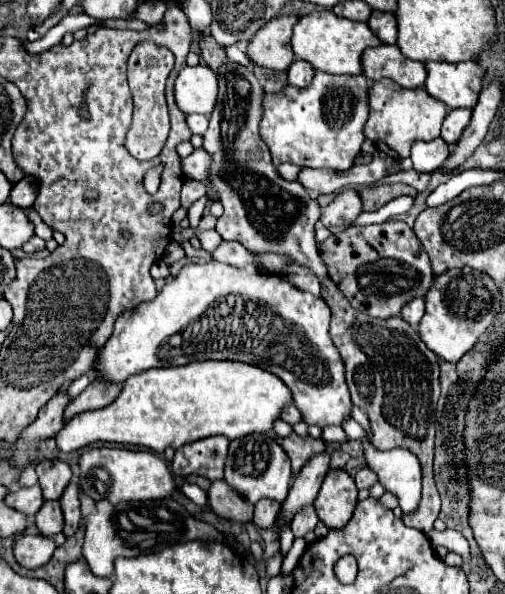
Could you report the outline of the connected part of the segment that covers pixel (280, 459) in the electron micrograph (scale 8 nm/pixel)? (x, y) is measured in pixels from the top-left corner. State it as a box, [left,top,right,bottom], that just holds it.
[225,434,291,504]

